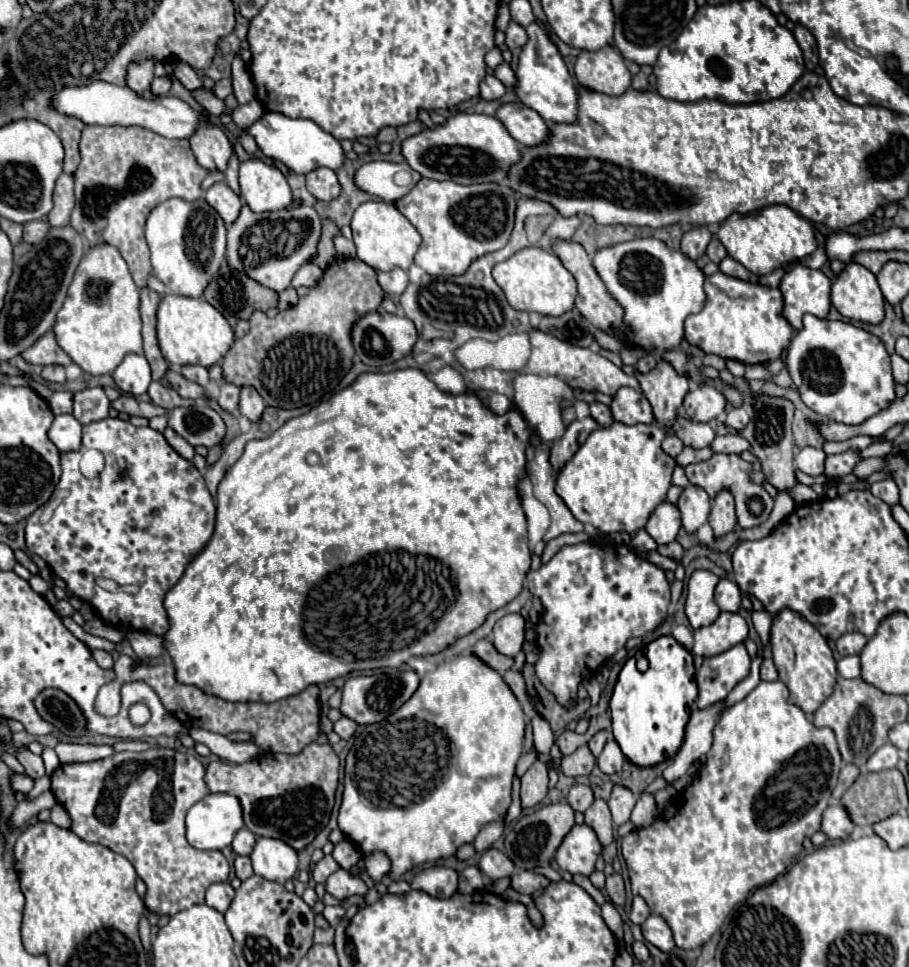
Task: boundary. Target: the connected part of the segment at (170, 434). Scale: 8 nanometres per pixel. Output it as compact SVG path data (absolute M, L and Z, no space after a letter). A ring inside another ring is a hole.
M170 426L164 430L164 438L168 440L168 444L182 456L182 458L186 458L186 460L192 460L194 458L194 448L182 438L182 436L178 436Z

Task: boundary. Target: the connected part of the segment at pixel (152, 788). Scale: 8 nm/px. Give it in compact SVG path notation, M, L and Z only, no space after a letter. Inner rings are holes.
M148 748L144 752L118 752L94 762L60 764L50 780L56 800L64 806L72 820L72 832L86 842L102 844L124 856L146 884L148 910L174 916L194 904L202 904L208 886L214 882L228 882L230 874L230 864L220 850L196 850L186 840L186 812L208 794L204 774L206 768L192 752Z

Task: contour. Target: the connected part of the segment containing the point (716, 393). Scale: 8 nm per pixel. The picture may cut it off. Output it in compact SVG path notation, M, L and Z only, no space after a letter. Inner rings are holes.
M708 384L690 390L684 398L684 408L688 418L696 422L716 420L718 416L722 416L726 404L728 404L726 396L716 386L708 386Z

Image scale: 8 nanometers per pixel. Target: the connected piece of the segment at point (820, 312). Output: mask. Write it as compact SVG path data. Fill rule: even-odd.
M792 266L780 280L780 292L784 298L782 316L794 330L802 328L804 314L814 314L818 318L828 316L830 278L820 270Z

